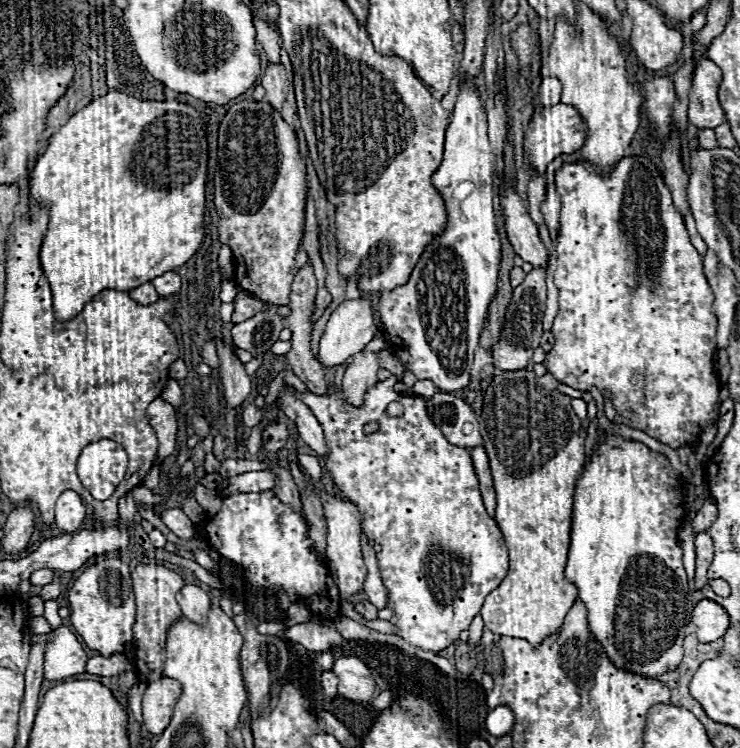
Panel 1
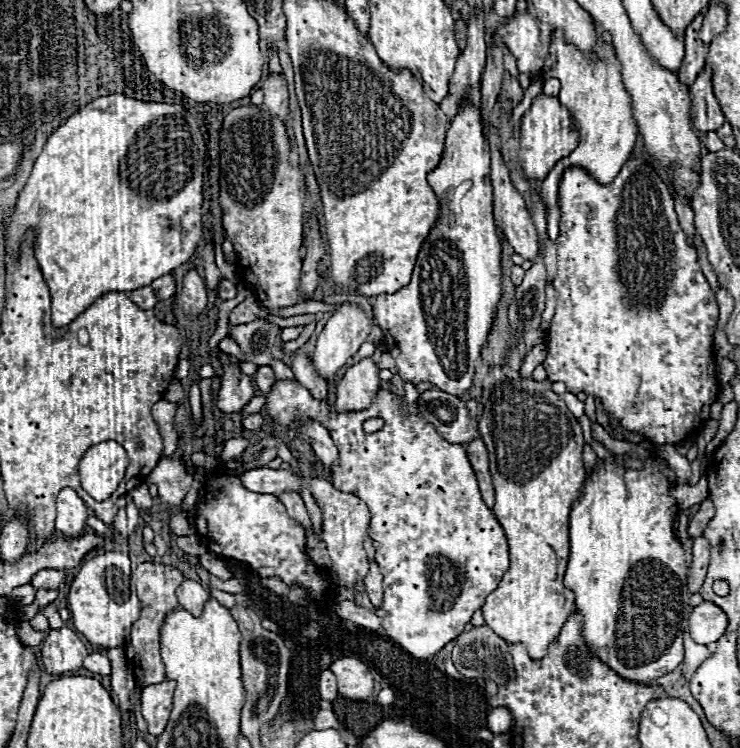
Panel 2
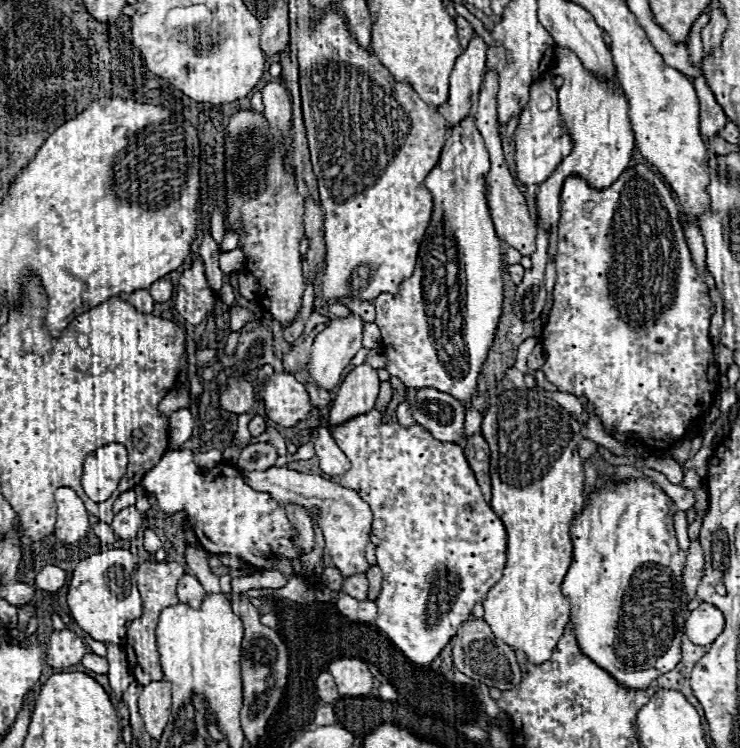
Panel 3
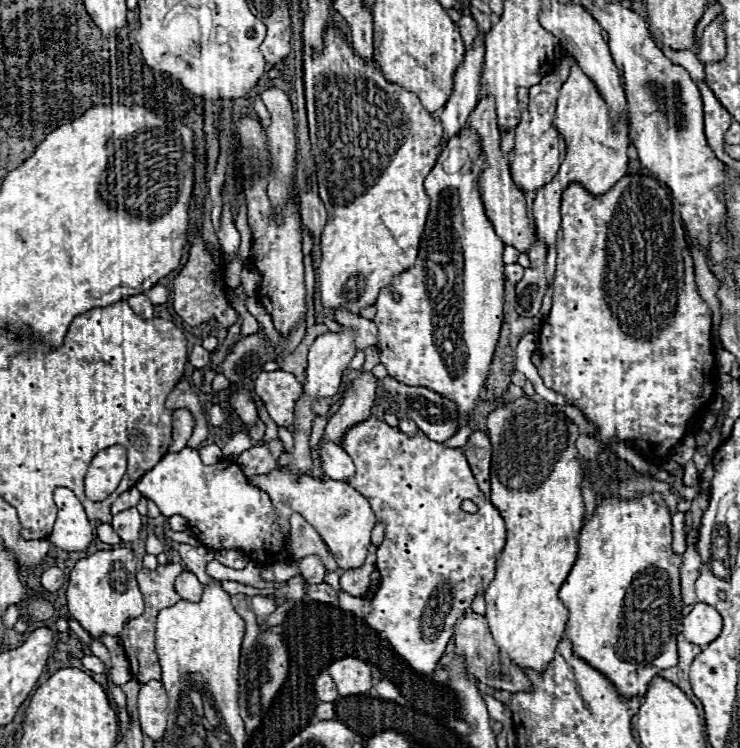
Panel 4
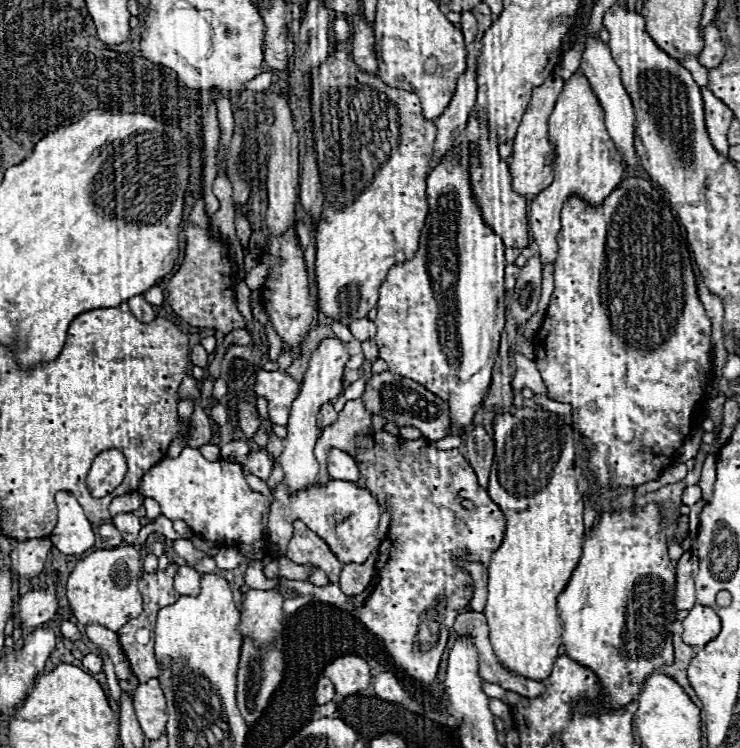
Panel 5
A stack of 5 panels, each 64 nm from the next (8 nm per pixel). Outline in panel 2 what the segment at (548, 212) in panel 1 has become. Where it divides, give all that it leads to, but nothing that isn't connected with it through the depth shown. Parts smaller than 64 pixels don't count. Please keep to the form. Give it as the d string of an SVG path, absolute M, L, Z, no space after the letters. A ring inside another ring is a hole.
M556 206L556 208L552 208L550 214L548 214L548 236L550 236L552 242L554 242L556 236L558 236L558 218L560 218L560 212L558 212L558 206Z

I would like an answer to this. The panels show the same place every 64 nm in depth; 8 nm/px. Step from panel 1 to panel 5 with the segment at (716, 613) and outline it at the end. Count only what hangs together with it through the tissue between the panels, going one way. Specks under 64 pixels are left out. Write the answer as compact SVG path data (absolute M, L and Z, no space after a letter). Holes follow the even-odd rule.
M696 604L682 620L682 640L690 646L704 646L720 632L720 618L712 608Z

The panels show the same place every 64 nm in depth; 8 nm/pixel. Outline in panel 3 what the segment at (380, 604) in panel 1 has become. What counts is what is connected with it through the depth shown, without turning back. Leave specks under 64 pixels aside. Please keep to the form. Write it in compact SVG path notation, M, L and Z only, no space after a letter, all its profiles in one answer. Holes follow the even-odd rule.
M372 566L368 572L366 572L366 578L370 582L370 590L368 590L368 600L376 600L378 594L380 594L380 588L382 588L382 572L378 566Z

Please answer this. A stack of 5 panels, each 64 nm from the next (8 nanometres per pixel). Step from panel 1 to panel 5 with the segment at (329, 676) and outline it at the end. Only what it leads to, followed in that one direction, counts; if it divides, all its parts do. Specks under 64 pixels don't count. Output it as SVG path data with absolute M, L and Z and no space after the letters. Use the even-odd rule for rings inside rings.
M320 678L316 684L316 702L322 706L322 704L334 700L334 696L336 696L336 692L334 692L332 682L328 678Z

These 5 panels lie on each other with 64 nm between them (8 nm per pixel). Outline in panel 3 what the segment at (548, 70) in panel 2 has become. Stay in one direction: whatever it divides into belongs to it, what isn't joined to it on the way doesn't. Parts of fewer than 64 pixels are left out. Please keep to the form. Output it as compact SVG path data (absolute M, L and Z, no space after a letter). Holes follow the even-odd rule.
M556 45L554 58L554 66L549 66L546 73L549 76L558 75L564 78L564 84L558 88L558 108L564 116L564 126L574 146L572 152L560 162L556 172L544 184L538 186L538 220L548 234L552 232L552 226L556 226L560 220L558 200L562 184L568 176L580 176L592 188L604 190L622 176L622 172L628 168L634 150L634 134L628 120L628 100L624 92L618 86L606 84L600 78L594 78L594 74L586 72L578 56L568 48Z

